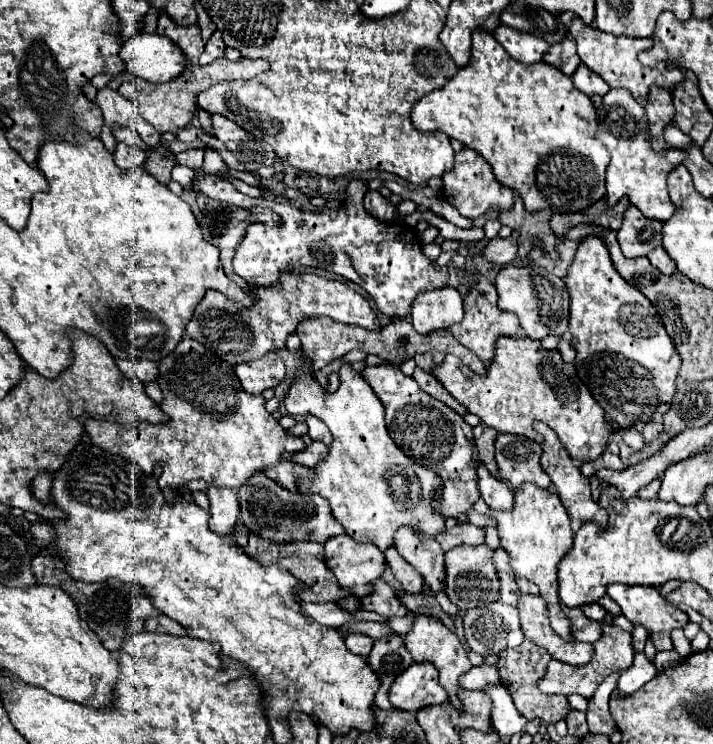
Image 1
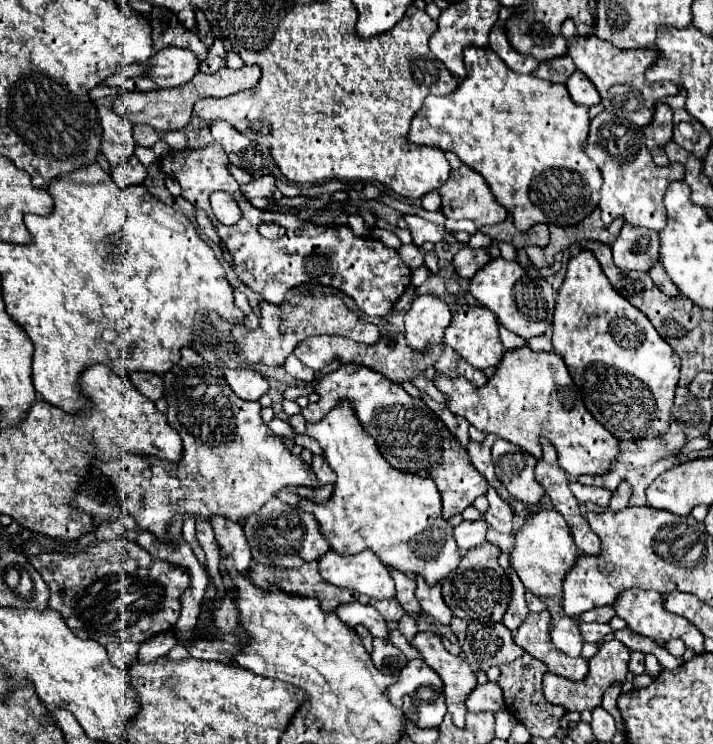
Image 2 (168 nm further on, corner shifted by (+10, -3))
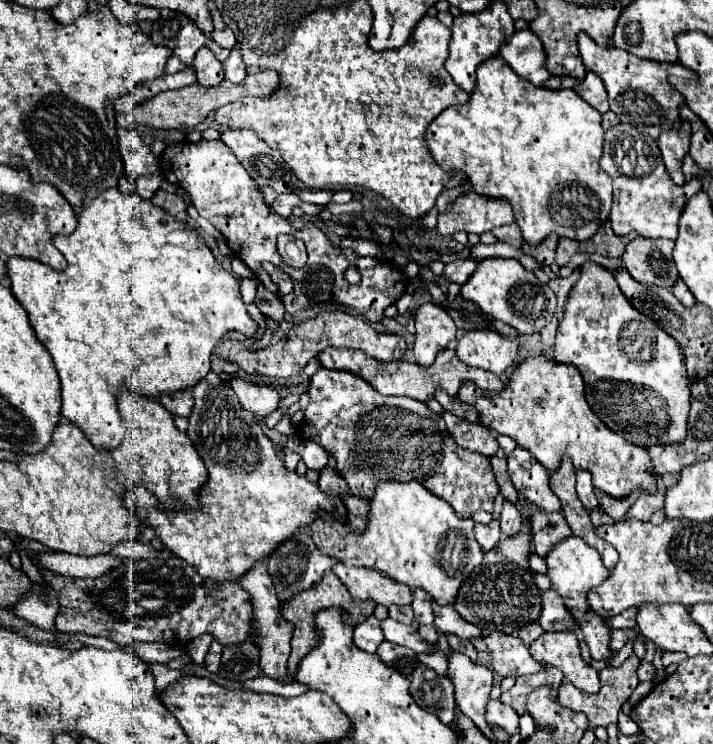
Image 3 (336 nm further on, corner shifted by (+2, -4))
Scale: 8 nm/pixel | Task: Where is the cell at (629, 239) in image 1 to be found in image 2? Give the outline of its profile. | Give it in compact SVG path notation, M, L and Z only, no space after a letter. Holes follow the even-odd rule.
M625 223L611 249L619 269L649 271L659 263L659 233Z

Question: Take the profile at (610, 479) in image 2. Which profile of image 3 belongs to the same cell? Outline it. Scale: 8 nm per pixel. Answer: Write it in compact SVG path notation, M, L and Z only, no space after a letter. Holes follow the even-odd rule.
M597 490L597 498L599 498L599 504L603 508L605 514L609 514L611 518L615 520L621 520L625 516L625 512L629 510L631 506L631 498L613 498L613 496L607 496L605 492L599 492Z

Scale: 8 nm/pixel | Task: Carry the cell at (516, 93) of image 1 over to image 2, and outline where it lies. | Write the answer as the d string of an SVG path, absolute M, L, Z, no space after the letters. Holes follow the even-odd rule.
M467 47L465 67L467 77L455 93L425 99L423 107L411 121L409 141L451 151L461 163L483 175L495 199L513 215L513 223L519 231L527 231L535 223L569 227L589 217L599 203L599 189L603 183L601 171L585 153L589 109L573 103L567 87L561 83L549 83L535 75L517 75L515 71L509 71L489 47Z

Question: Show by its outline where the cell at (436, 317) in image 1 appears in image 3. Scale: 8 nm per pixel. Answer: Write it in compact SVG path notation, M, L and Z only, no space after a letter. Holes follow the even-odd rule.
M423 304L415 312L415 362L431 366L439 350L447 348L457 334L457 326L449 312L437 304Z

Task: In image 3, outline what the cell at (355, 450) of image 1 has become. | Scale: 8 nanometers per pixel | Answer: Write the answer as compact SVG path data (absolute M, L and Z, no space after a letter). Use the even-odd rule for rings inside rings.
M381 480L369 500L367 528L353 530L335 520L313 520L313 542L321 552L349 566L367 566L411 588L423 588L437 604L453 604L461 582L481 564L483 550L473 536L475 522L459 518L451 504L435 496L421 482Z

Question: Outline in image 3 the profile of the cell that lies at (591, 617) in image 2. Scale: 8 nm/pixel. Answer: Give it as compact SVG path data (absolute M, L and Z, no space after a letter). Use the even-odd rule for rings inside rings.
M627 608L623 614L607 618L605 622L607 622L609 628L635 628L637 626L635 614L637 614L637 608Z

